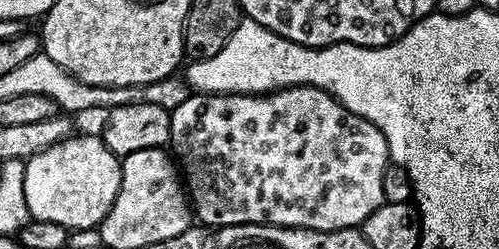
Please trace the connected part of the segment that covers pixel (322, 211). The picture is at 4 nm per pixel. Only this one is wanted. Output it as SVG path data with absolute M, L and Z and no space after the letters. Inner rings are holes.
M286 86L279 90L273 90L270 93L212 94L209 95L209 97L204 93L191 93L184 100L184 104L180 104L175 110L170 111L169 149L176 159L176 165L184 183L184 189L190 199L193 217L197 219L201 225L207 228L221 228L223 226L296 226L299 230L319 230L320 232L328 232L329 230L352 230L361 227L363 220L368 216L372 216L372 212L376 212L376 208L380 208L384 202L384 168L391 165L390 149L386 143L384 132L380 132L380 128L376 128L376 124L372 124L368 120L356 116L348 108L344 108L344 104L337 102L329 90L322 90L319 86Z

